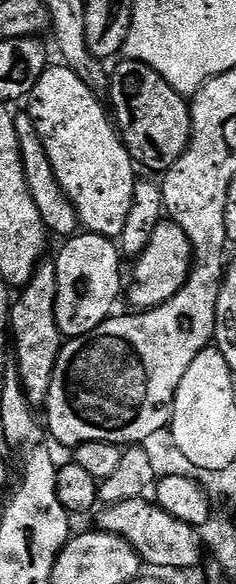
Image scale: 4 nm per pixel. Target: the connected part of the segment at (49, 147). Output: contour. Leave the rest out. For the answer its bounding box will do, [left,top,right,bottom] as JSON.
[26,65,137,240]

